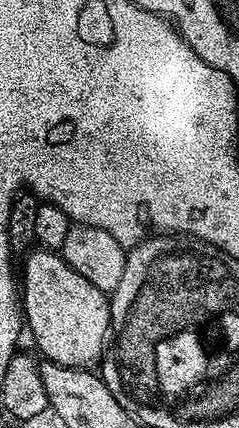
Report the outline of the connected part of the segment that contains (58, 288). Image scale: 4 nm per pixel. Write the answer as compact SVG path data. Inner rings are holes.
M38 247L36 250L30 251L28 255L24 257L24 260L25 284L23 280L23 320L27 325L28 331L29 328L33 331L33 340L37 343L38 348L36 351L40 353L44 359L54 360L57 364L62 364L68 368L83 368L92 365L92 360L95 359L94 361L96 361L98 357L104 353L107 347L107 341L111 336L109 331L109 296L106 295L106 293L100 292L95 286L91 286L91 282L87 282L87 278L83 278L83 274L79 274L75 271L75 269L73 269L73 267L71 267L56 251Z

